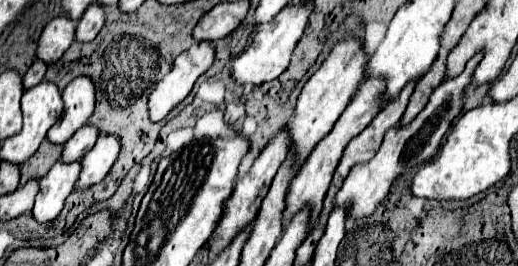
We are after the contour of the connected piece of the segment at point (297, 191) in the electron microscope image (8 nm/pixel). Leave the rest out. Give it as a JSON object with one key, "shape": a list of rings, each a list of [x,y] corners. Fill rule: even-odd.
{"shape":[[[370,77],[364,79],[364,83],[358,87],[358,93],[352,97],[350,105],[344,109],[344,113],[340,115],[340,119],[336,121],[334,129],[314,147],[314,151],[308,155],[306,163],[302,165],[300,173],[296,175],[294,183],[290,183],[290,191],[286,197],[286,213],[284,213],[284,221],[290,221],[294,217],[294,211],[300,211],[302,205],[310,205],[312,207],[312,219],[310,223],[314,223],[322,211],[322,199],[330,187],[330,179],[334,175],[334,167],[338,167],[338,159],[342,159],[342,151],[346,149],[346,145],[360,133],[366,129],[366,125],[372,123],[372,119],[384,109],[384,101],[380,101],[382,93],[384,93],[384,79],[382,77]]]}

